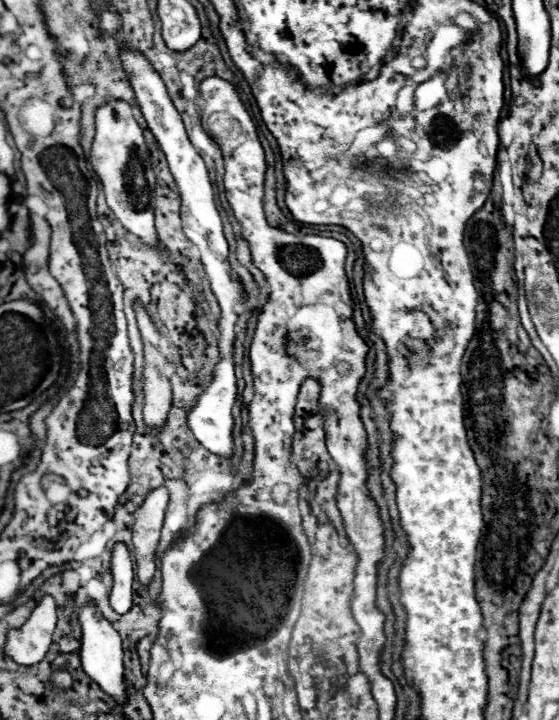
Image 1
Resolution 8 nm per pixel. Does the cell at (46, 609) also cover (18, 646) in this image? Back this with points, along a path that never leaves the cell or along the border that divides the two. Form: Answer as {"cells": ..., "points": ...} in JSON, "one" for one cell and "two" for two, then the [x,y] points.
{"cells":"one","points":[[19,646]]}

